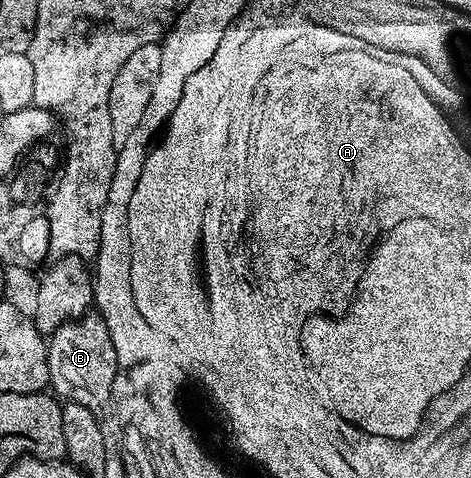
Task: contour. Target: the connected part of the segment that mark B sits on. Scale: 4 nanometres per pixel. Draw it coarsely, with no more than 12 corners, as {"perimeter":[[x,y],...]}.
{"perimeter":[[86,313],[48,336],[49,387],[101,424],[119,356]]}

